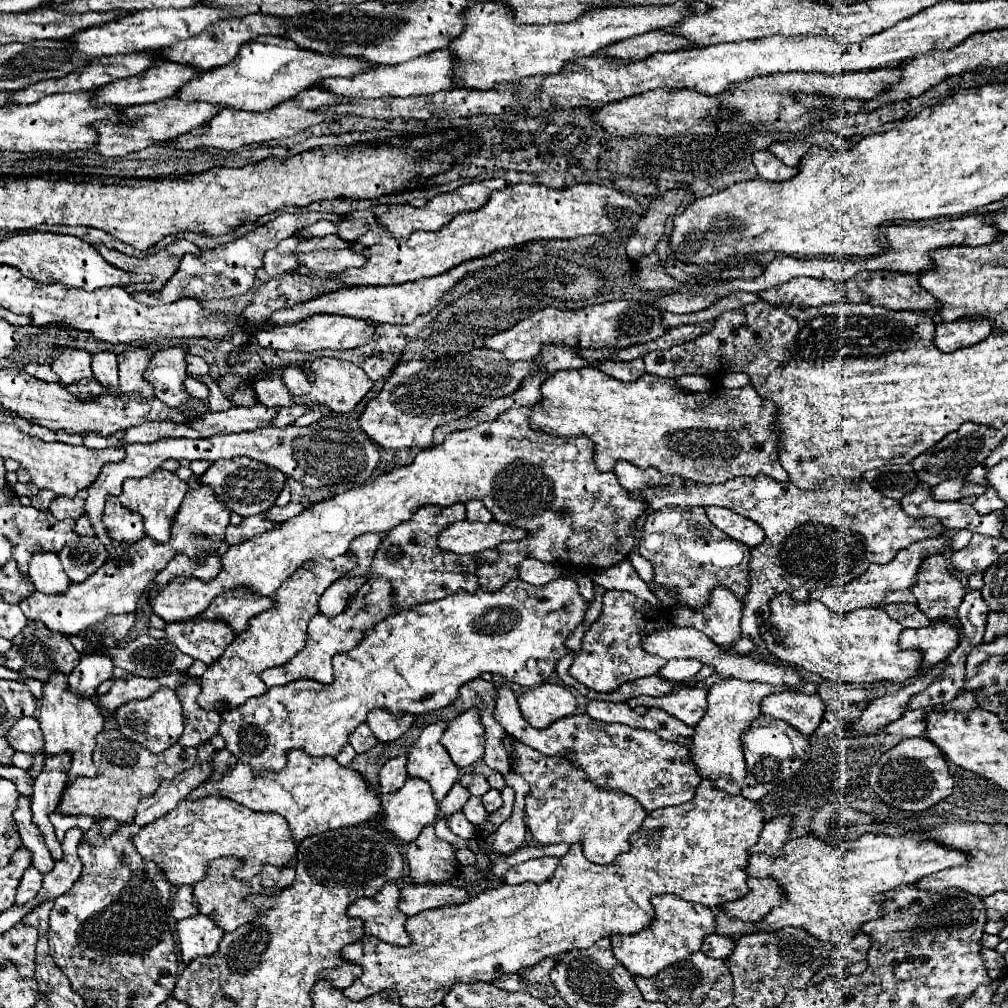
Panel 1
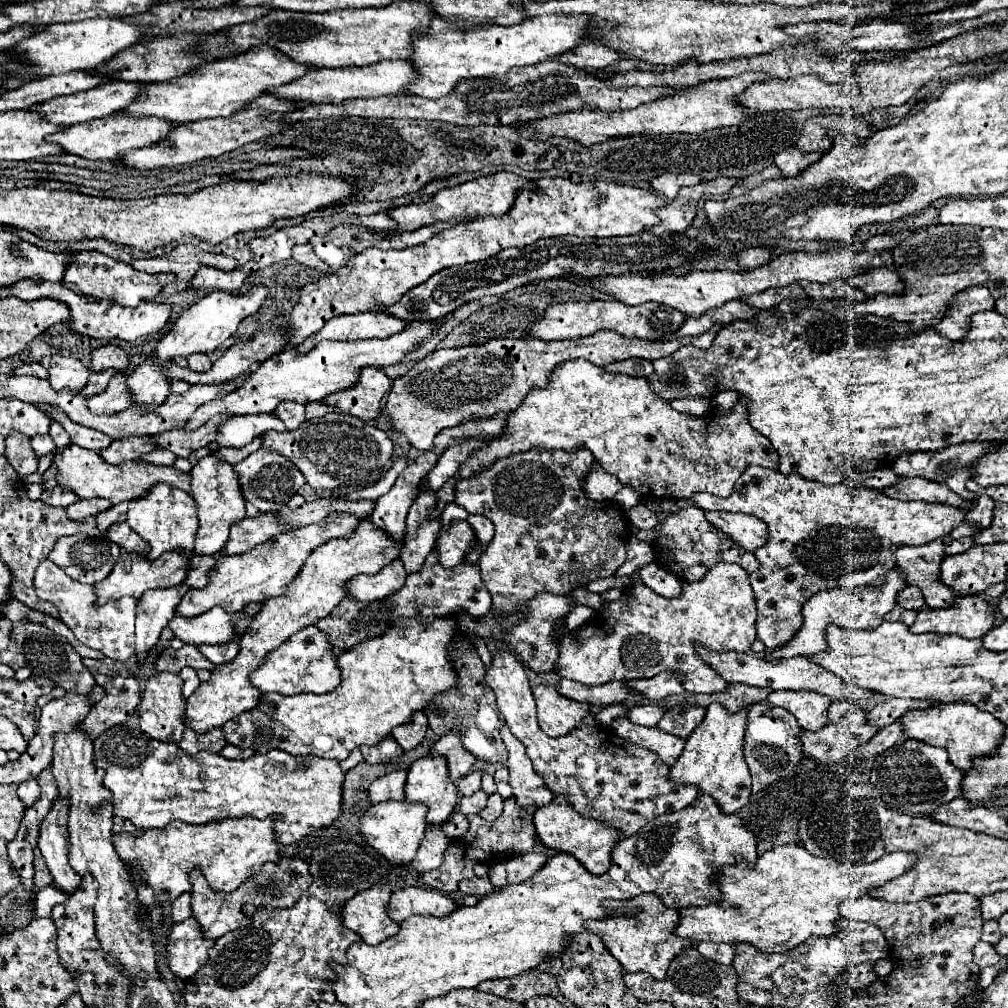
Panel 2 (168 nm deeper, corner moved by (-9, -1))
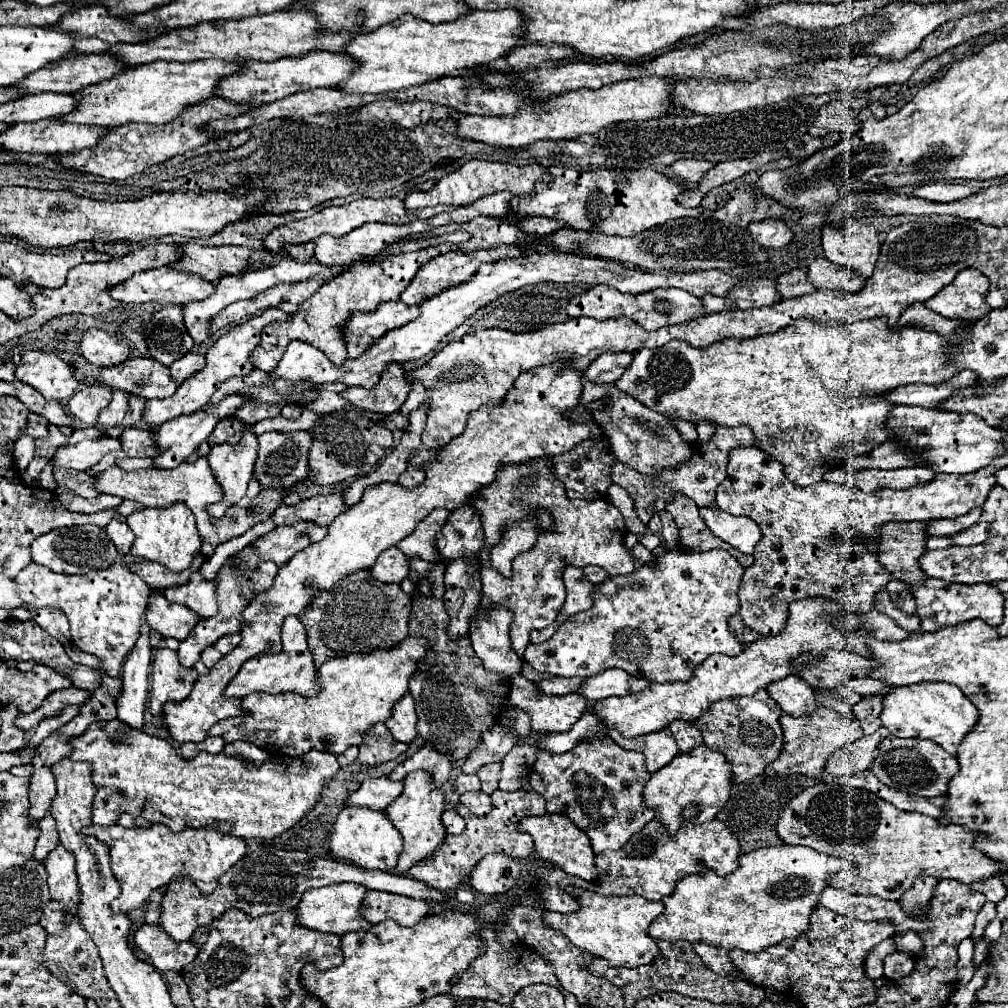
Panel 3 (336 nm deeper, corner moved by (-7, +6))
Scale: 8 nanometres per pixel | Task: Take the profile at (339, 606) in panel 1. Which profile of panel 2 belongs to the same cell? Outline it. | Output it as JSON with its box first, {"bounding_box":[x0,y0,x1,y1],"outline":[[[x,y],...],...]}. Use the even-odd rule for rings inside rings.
{"bounding_box":[345,559,405,601],"outline":[[[399,559],[391,561],[385,565],[379,573],[375,575],[357,575],[345,585],[345,597],[353,601],[377,601],[381,597],[387,597],[389,593],[395,593],[405,585],[405,567],[401,565]]]}

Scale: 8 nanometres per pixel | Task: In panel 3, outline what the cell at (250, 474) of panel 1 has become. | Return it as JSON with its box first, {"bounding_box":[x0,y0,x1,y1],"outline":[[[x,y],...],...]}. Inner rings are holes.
{"bounding_box":[257,432,313,488],"outline":[[[265,432],[259,436],[259,458],[257,458],[257,480],[261,486],[289,488],[309,474],[309,448],[313,444],[311,432]]]}

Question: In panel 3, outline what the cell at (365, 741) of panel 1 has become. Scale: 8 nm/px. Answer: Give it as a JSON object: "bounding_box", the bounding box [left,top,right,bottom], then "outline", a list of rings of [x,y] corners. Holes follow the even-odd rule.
{"bounding_box":[359,722,409,766],"outline":[[[377,722],[375,726],[371,726],[365,736],[363,742],[359,744],[359,760],[363,764],[369,766],[377,766],[389,760],[395,760],[399,754],[403,754],[409,746],[403,742],[397,742],[391,732],[387,730],[387,726],[383,722]]]}

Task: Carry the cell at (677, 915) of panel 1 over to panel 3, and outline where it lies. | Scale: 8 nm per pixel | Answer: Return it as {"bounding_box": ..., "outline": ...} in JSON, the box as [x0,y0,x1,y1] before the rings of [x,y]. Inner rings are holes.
{"bounding_box":[543,886,663,968],"outline":[[[569,886],[567,894],[577,898],[579,910],[571,914],[559,914],[543,910],[543,924],[563,932],[575,946],[595,954],[597,958],[605,958],[609,966],[625,966],[637,968],[655,960],[659,948],[653,938],[647,938],[647,926],[663,912],[663,902],[643,900],[641,896],[599,896],[589,890],[581,890],[577,886]]]}

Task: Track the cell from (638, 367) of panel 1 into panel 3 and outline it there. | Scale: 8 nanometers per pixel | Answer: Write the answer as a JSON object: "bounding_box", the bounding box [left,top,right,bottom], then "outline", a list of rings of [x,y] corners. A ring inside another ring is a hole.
{"bounding_box":[585,354,633,384],"outline":[[[601,354],[585,372],[585,376],[593,384],[605,384],[605,382],[615,382],[617,378],[623,376],[627,366],[631,364],[633,354]]]}

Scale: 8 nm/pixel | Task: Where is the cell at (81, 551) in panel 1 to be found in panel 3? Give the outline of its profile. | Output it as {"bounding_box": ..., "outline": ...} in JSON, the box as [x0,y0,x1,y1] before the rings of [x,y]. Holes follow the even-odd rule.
{"bounding_box":[31,526,117,574],"outline":[[[65,526],[49,530],[31,542],[31,558],[33,562],[47,566],[53,572],[61,574],[87,574],[89,570],[105,570],[115,564],[117,550],[115,544],[107,538],[107,532],[99,526]]]}

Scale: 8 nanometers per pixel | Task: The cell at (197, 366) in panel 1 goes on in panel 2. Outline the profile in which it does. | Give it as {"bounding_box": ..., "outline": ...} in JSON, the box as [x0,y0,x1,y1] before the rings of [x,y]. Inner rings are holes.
{"bounding_box":[187,353,211,371],"outline":[[[201,353],[189,355],[187,363],[189,363],[189,369],[193,369],[193,371],[209,371],[211,369],[211,359],[207,355],[201,355]]]}

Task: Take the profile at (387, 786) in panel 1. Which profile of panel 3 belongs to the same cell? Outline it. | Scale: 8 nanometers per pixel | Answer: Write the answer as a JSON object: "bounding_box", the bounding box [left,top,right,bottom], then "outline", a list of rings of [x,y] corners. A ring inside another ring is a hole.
{"bounding_box":[347,778,403,810],"outline":[[[371,778],[363,782],[363,786],[347,798],[347,806],[385,810],[403,790],[401,782],[391,782],[389,778]]]}

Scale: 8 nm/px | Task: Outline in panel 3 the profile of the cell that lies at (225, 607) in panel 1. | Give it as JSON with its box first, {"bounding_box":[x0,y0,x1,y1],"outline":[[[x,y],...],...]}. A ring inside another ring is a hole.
{"bounding_box":[147,594,199,640],"outline":[[[149,594],[149,604],[147,604],[147,624],[157,630],[163,638],[175,638],[175,640],[185,640],[187,634],[193,630],[193,626],[199,622],[191,610],[167,602],[163,594]]]}

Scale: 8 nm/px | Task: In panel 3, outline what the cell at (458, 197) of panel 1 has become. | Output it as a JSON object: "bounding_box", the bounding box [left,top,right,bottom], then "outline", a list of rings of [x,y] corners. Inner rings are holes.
{"bounding_box":[405,160,549,210],"outline":[[[469,160],[459,170],[443,176],[429,192],[413,192],[405,198],[405,206],[409,210],[413,208],[425,208],[425,206],[439,206],[439,204],[471,204],[477,198],[483,198],[487,194],[495,194],[501,190],[511,190],[515,196],[525,196],[533,192],[535,182],[547,180],[549,172],[541,164],[527,164],[527,166],[513,166],[513,164],[501,164],[501,162],[487,162],[487,160]]]}

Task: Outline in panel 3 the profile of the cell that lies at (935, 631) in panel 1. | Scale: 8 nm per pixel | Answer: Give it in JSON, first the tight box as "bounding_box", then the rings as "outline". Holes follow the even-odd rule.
{"bounding_box":[907,576,1005,632],"outline":[[[925,576],[921,584],[917,586],[907,584],[907,586],[911,590],[911,596],[915,598],[917,616],[921,618],[923,632],[943,630],[945,626],[955,626],[959,622],[969,622],[973,618],[987,620],[991,626],[999,626],[1003,622],[1005,598],[991,584],[949,584],[945,580],[935,580]]]}

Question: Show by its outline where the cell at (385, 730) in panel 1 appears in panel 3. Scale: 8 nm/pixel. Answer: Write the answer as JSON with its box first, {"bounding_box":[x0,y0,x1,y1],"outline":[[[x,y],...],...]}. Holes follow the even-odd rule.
{"bounding_box":[385,692,417,744],"outline":[[[409,692],[399,702],[395,702],[385,726],[391,730],[393,738],[399,742],[409,744],[417,738],[417,730],[415,730],[417,714],[415,714],[415,704],[413,704],[413,698]]]}

